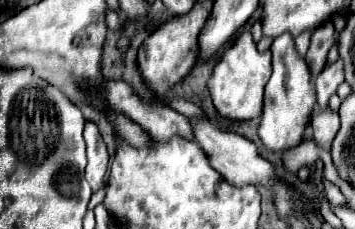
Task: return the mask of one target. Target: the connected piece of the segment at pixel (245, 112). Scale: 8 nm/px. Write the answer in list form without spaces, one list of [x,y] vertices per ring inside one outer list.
[[[241,32],[229,48],[217,58],[211,78],[207,82],[215,110],[231,120],[253,120],[261,116],[263,88],[271,76],[271,52],[259,52],[251,32]]]

